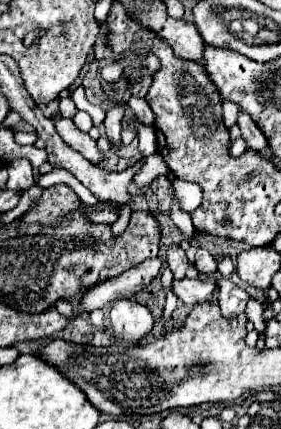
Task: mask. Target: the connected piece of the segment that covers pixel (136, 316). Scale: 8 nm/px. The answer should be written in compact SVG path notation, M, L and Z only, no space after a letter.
M134 300L114 302L110 310L110 322L116 336L134 344L138 344L154 326L150 310Z

